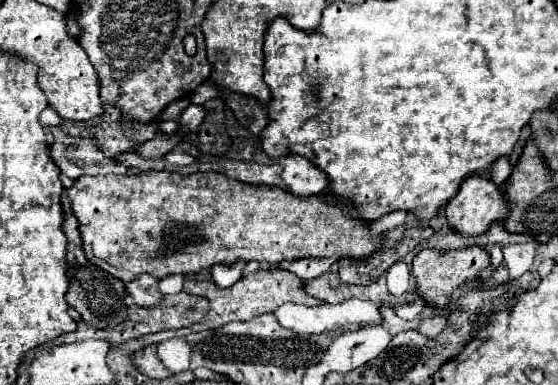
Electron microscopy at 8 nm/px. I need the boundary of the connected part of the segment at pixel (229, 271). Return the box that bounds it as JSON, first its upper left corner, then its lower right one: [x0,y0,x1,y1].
[211,261,246,288]

